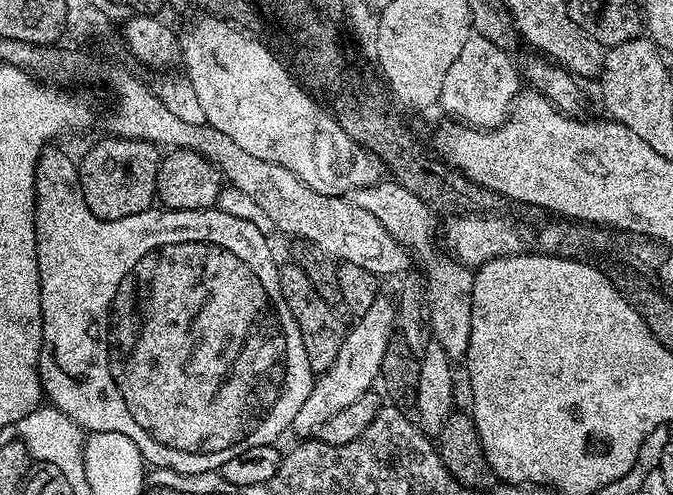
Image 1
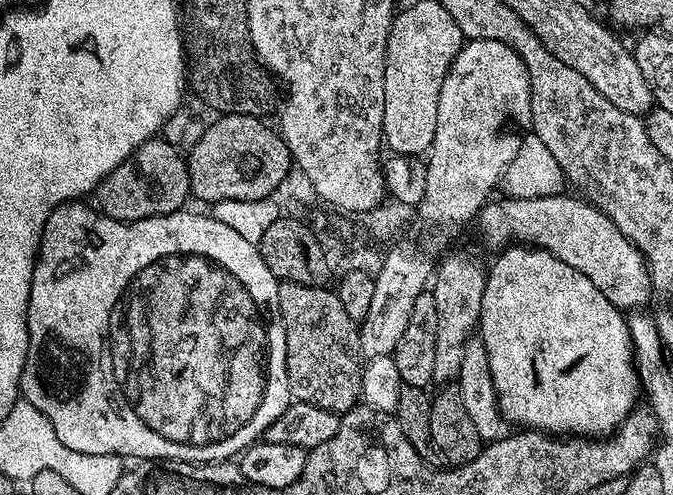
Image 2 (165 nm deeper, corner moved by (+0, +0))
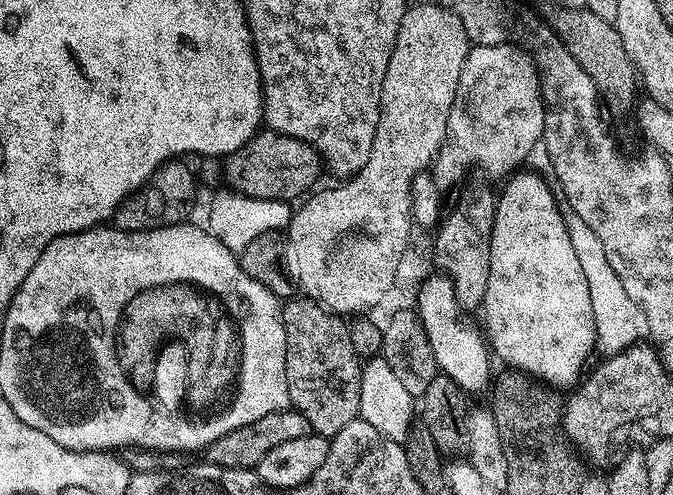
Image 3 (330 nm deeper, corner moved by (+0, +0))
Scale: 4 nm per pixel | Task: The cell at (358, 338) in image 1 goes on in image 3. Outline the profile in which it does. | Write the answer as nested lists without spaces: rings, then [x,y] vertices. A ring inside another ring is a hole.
[[[507,42],[498,46],[469,47],[468,57],[462,66],[456,97],[450,110],[444,144],[430,169],[436,184],[448,190],[451,184],[465,179],[464,170],[470,164],[478,164],[492,176],[507,177],[521,167],[520,164],[544,139],[544,99],[540,89],[540,73],[536,71],[532,57],[523,48]]]

